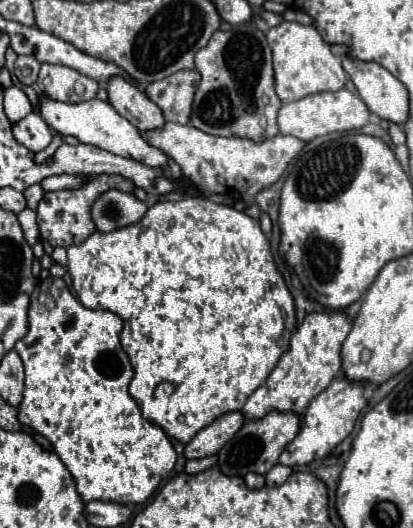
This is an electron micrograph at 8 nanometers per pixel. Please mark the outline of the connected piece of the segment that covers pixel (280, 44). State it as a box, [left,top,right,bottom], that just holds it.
[268,22,346,102]

